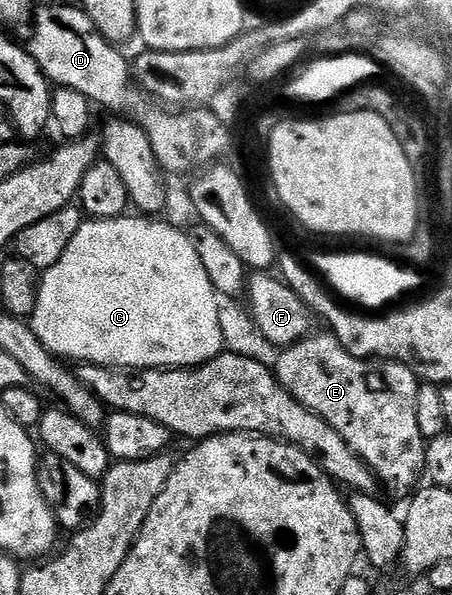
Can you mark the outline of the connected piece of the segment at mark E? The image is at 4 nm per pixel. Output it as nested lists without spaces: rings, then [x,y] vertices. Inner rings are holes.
[[[332,333],[317,334],[306,335],[278,354],[277,380],[293,399],[323,417],[351,445],[353,452],[377,474],[384,490],[386,487],[393,495],[408,496],[425,475],[427,441],[419,433],[415,414],[417,374],[396,359],[360,359],[347,353]]]

